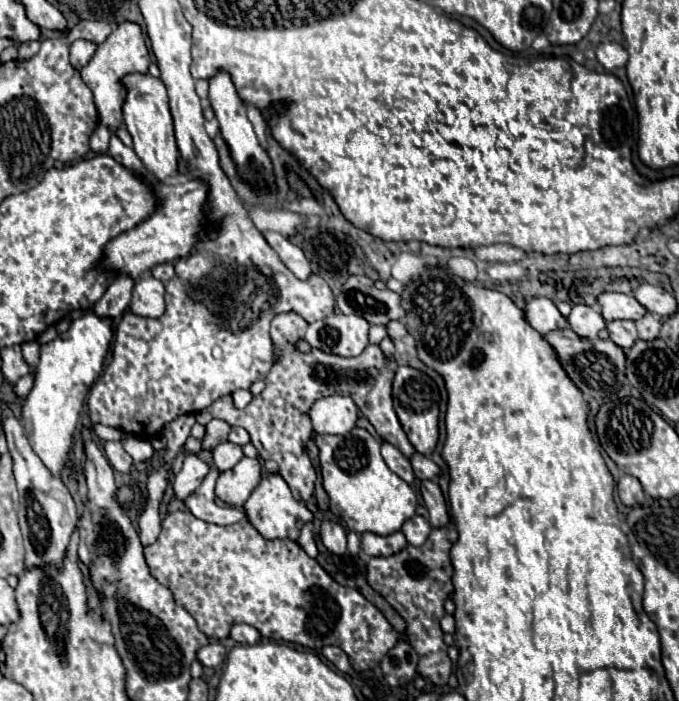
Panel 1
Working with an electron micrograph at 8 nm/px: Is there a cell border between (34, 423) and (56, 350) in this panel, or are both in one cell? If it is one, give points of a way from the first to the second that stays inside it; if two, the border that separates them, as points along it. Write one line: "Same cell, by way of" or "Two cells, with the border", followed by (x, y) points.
Same cell, by way of (35, 412), (50, 379)

